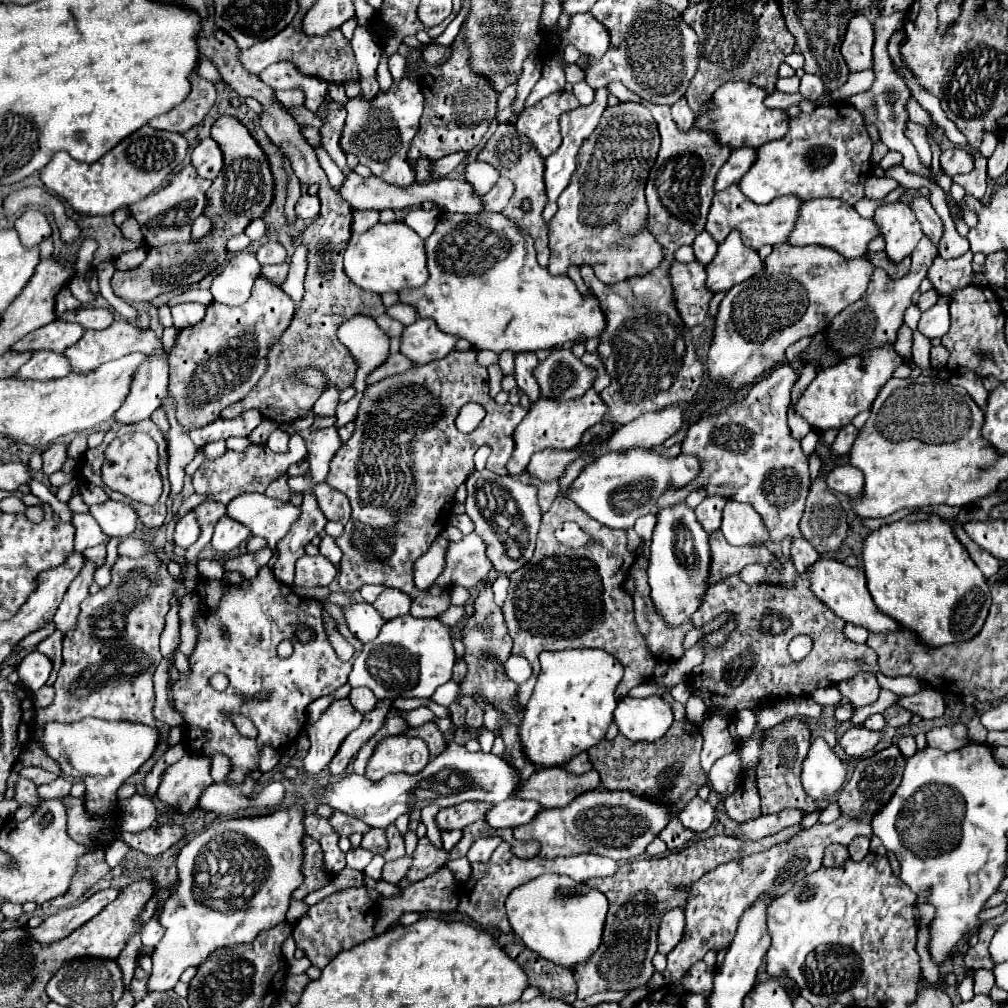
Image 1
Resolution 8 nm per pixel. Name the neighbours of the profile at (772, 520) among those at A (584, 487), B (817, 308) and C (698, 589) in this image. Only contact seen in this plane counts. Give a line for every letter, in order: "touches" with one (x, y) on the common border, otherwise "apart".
A: touches (684, 485)
B: touches (762, 377)
C: touches (670, 503)

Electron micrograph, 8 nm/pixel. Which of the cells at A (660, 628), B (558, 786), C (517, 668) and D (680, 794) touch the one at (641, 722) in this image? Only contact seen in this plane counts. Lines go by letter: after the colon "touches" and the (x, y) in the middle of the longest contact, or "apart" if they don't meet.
A: apart
B: apart
C: apart
D: touches (645, 740)

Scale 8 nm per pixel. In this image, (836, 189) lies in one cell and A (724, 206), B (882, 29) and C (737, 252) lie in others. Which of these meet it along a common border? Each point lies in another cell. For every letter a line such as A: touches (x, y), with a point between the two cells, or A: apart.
A: touches (771, 200)
B: touches (856, 110)
C: apart

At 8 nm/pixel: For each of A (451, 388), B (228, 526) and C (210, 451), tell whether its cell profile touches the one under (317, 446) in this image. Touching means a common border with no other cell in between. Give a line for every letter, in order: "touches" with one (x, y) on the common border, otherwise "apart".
A: touches (330, 461)
B: apart
C: apart

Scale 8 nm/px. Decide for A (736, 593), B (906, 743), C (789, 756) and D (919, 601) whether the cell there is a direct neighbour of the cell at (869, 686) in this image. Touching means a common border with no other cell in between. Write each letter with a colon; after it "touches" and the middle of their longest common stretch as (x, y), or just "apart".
A: touches (855, 674)
B: apart
C: apart
D: apart

